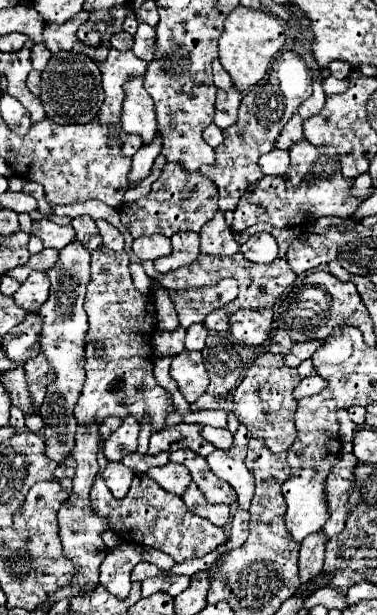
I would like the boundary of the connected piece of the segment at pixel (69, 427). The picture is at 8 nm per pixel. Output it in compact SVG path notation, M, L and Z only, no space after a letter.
M80 241L68 243L62 251L58 251L58 263L46 273L52 281L50 297L40 307L38 315L44 321L42 327L42 353L48 357L56 371L56 383L48 385L48 395L44 397L44 403L40 407L40 417L44 421L42 437L46 445L46 455L62 465L68 457L74 453L74 435L78 429L78 423L74 419L74 405L80 397L80 387L84 385L84 339L88 329L88 315L84 311L84 295L86 285L90 281L90 251L82 247Z

